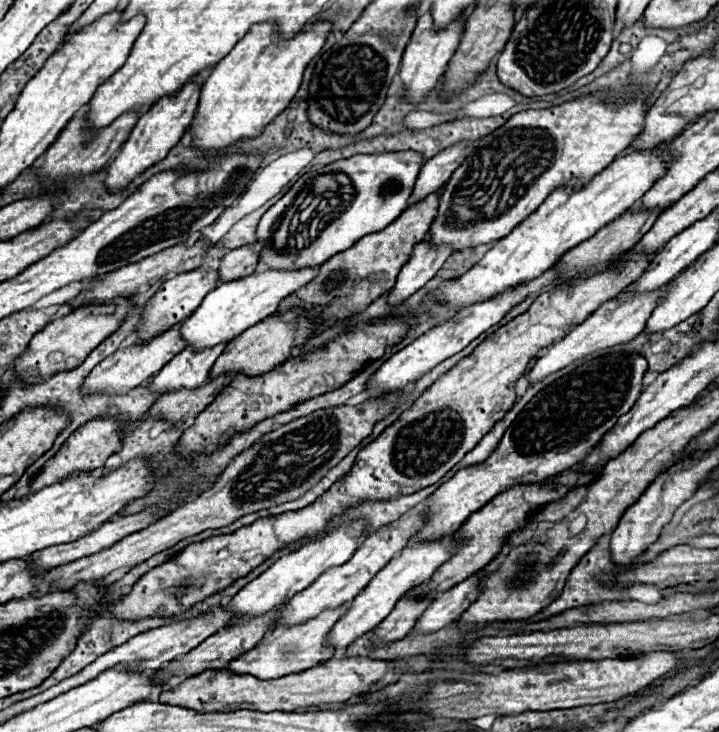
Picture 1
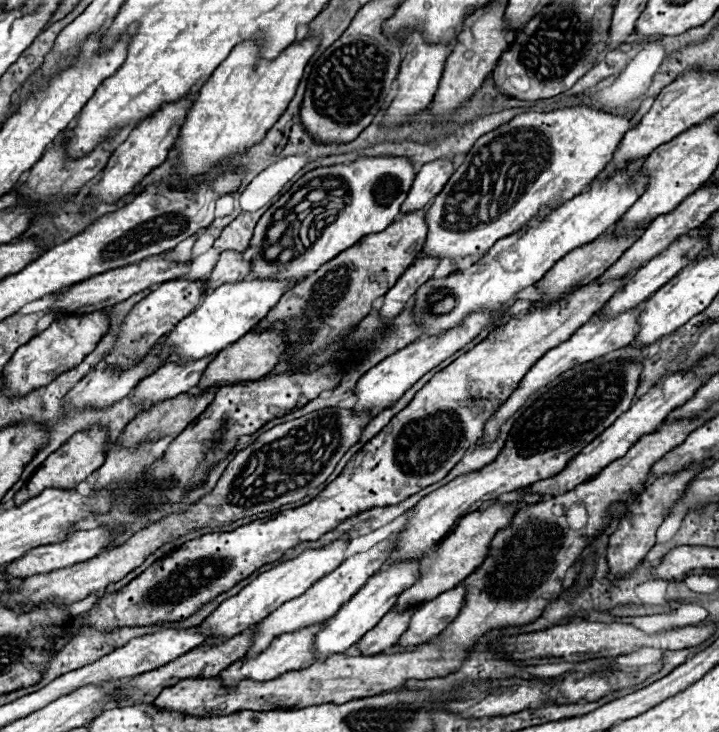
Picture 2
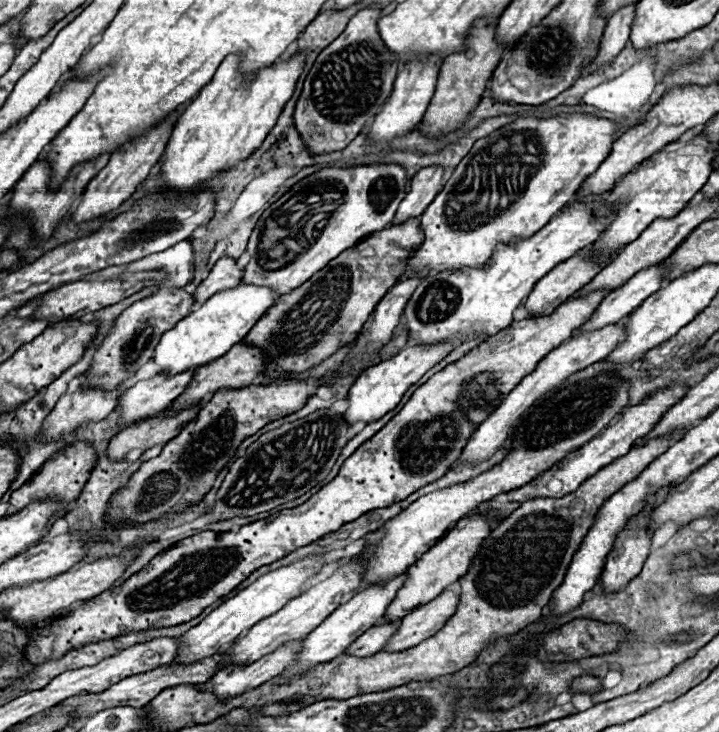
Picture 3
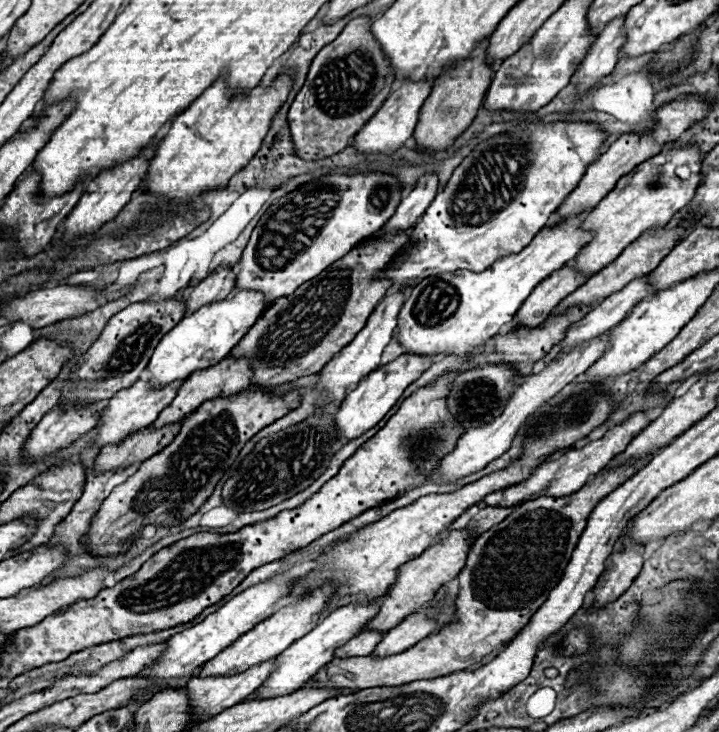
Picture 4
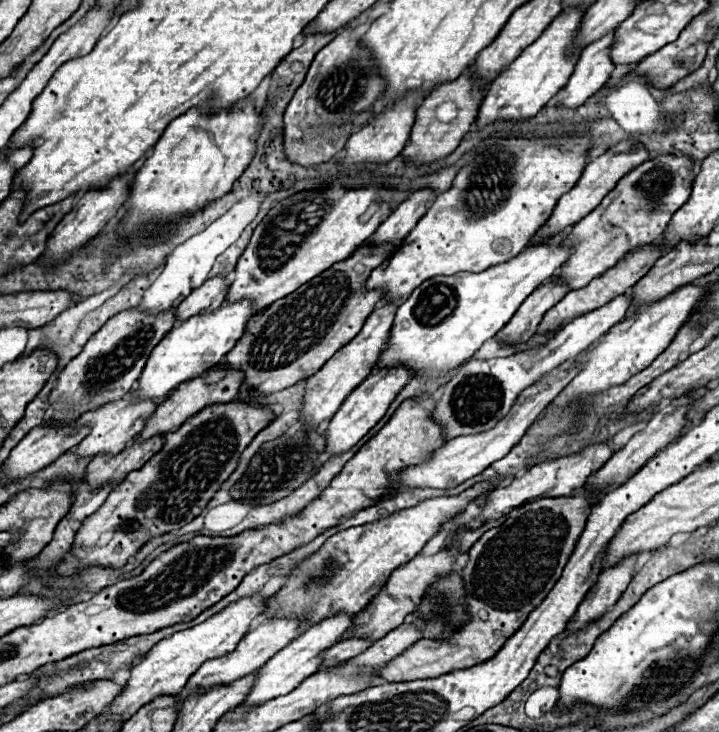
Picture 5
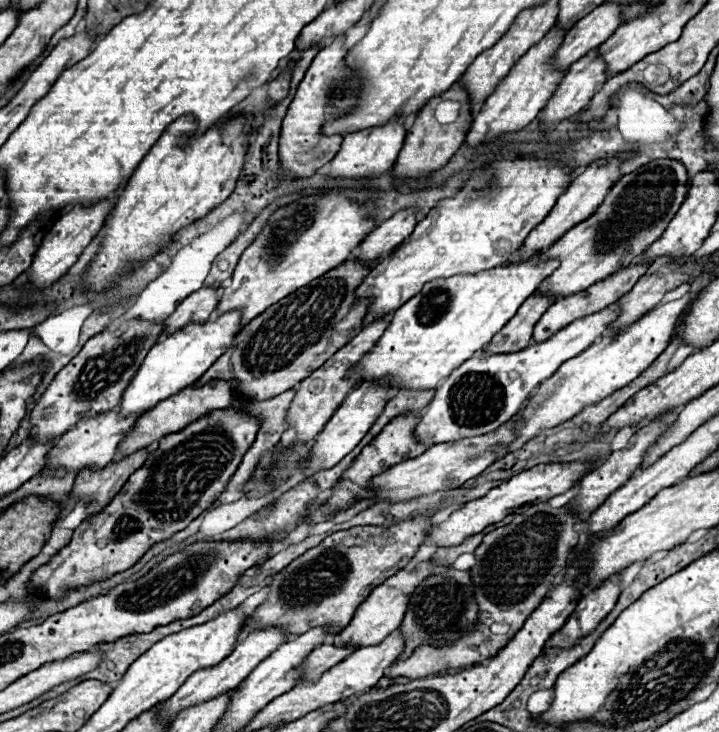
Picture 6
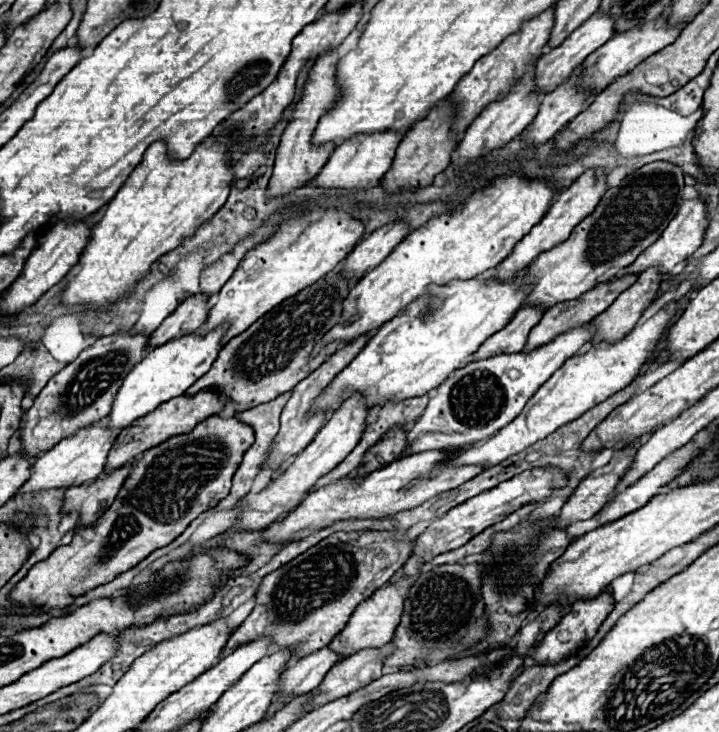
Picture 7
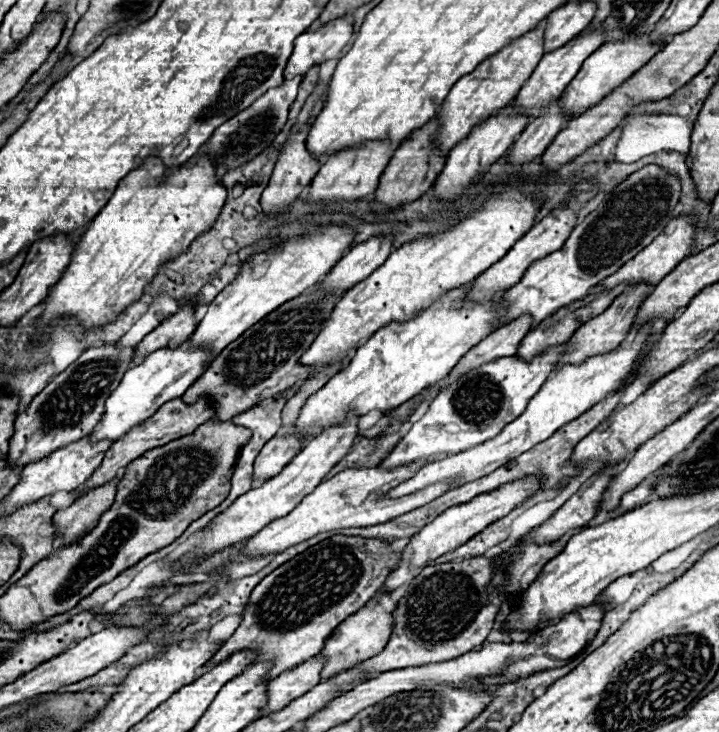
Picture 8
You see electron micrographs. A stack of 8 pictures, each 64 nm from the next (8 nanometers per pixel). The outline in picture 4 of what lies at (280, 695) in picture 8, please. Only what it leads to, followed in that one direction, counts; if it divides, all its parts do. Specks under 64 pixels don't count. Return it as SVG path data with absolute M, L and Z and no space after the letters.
M366 630L362 634L358 634L356 638L352 638L350 642L346 642L342 648L336 650L336 656L370 656L376 648L378 642L382 642L384 632L378 630Z

